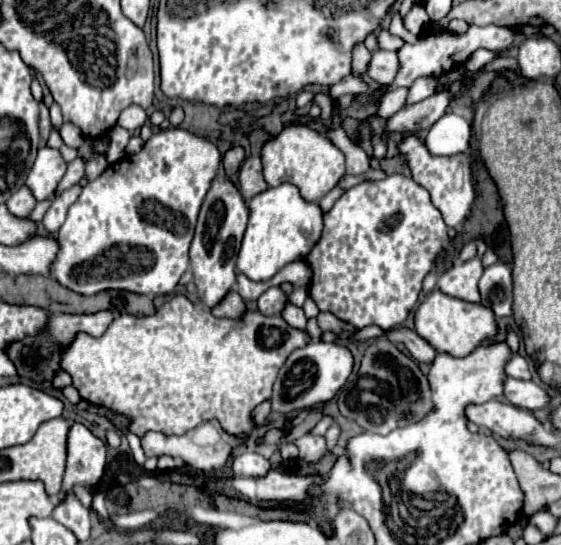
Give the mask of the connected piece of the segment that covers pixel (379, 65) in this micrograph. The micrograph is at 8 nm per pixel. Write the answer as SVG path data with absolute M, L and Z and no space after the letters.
M375 49L371 53L371 61L367 65L367 75L379 85L387 85L393 81L397 69L399 69L399 61L397 61L395 51Z

